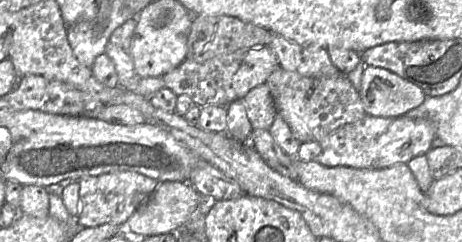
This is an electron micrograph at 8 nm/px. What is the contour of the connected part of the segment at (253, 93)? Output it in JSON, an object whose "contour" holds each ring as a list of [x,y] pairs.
{"contour":[[[263,84],[253,88],[241,101],[252,129],[269,130],[278,113],[268,86]]]}

